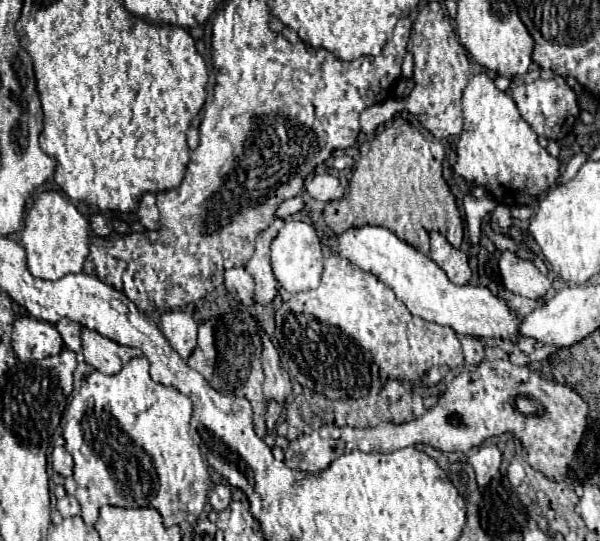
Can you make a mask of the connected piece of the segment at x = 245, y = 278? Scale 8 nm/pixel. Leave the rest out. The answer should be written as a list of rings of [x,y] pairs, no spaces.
[[[242,267],[226,269],[224,285],[230,293],[236,295],[238,301],[242,301],[246,305],[254,303],[254,281],[246,269],[242,269]]]

